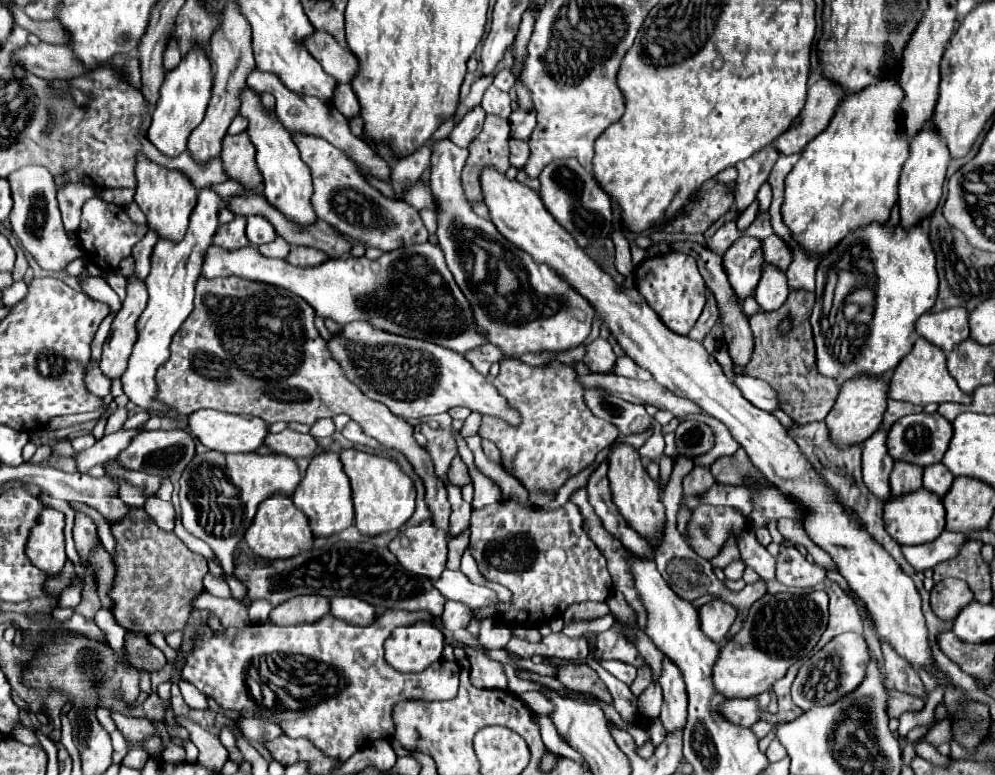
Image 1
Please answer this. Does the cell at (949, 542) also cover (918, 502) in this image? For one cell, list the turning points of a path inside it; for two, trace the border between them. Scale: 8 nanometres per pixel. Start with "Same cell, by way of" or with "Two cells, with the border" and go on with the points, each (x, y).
Two cells, with the border (901, 546), (930, 543), (935, 541), (945, 530)

